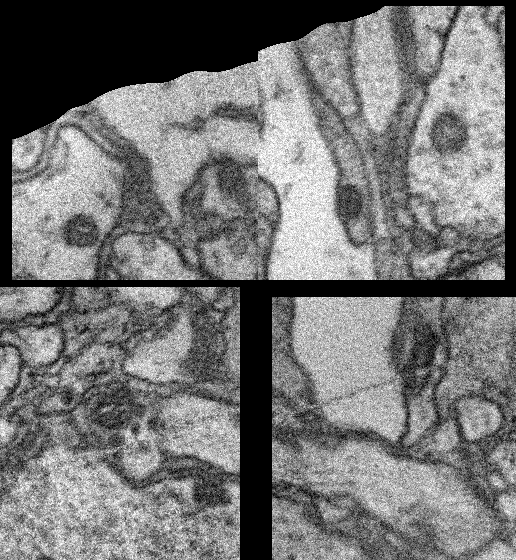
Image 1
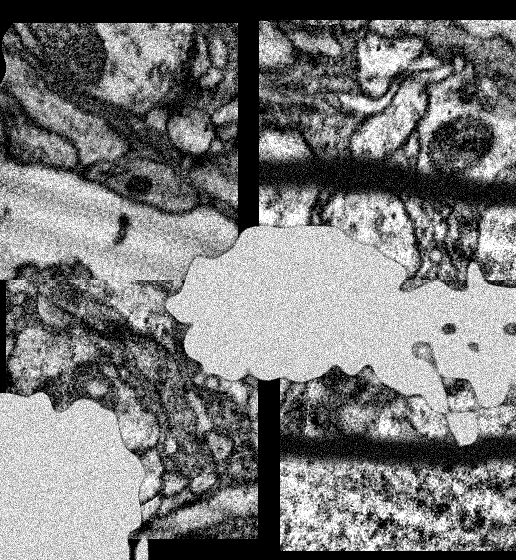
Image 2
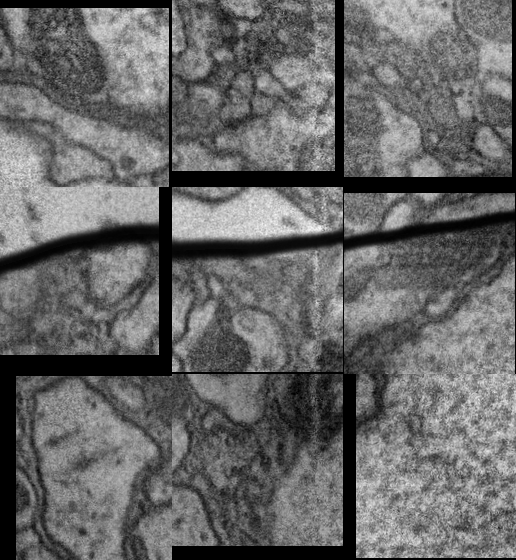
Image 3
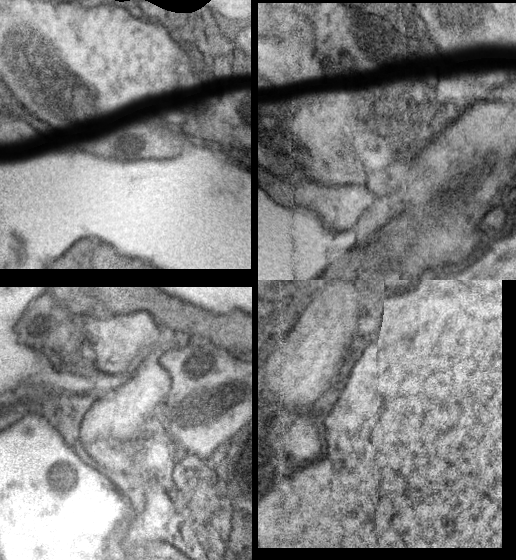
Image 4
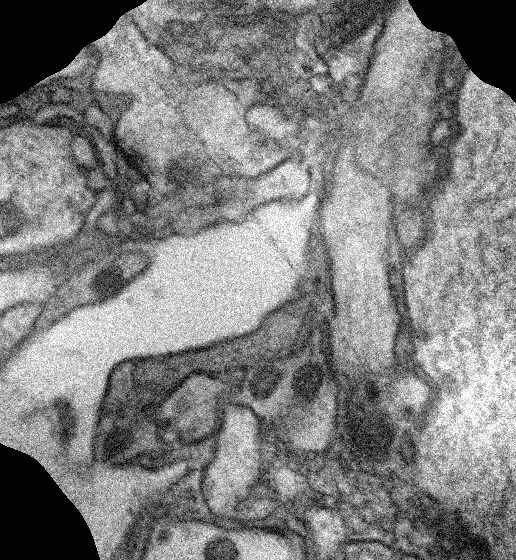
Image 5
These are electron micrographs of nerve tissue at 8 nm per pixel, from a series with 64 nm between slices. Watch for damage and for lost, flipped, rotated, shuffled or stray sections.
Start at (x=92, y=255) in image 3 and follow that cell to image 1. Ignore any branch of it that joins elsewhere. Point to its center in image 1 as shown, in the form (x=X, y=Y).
(x=232, y=260)

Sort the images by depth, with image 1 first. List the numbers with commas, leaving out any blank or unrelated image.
1, 5, 4, 2, 3

